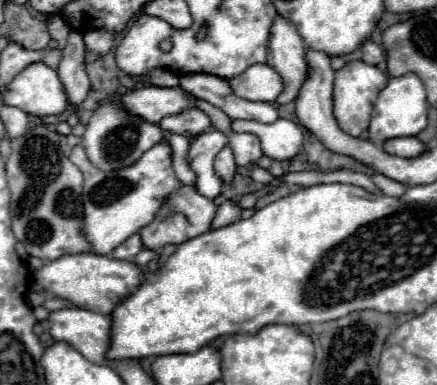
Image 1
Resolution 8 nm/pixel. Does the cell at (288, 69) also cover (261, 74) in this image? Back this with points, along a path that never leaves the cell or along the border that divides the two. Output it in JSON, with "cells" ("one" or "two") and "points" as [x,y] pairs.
{"cells":"two","points":[[267,62],[281,75],[284,81],[283,92],[277,97],[276,101]]}

